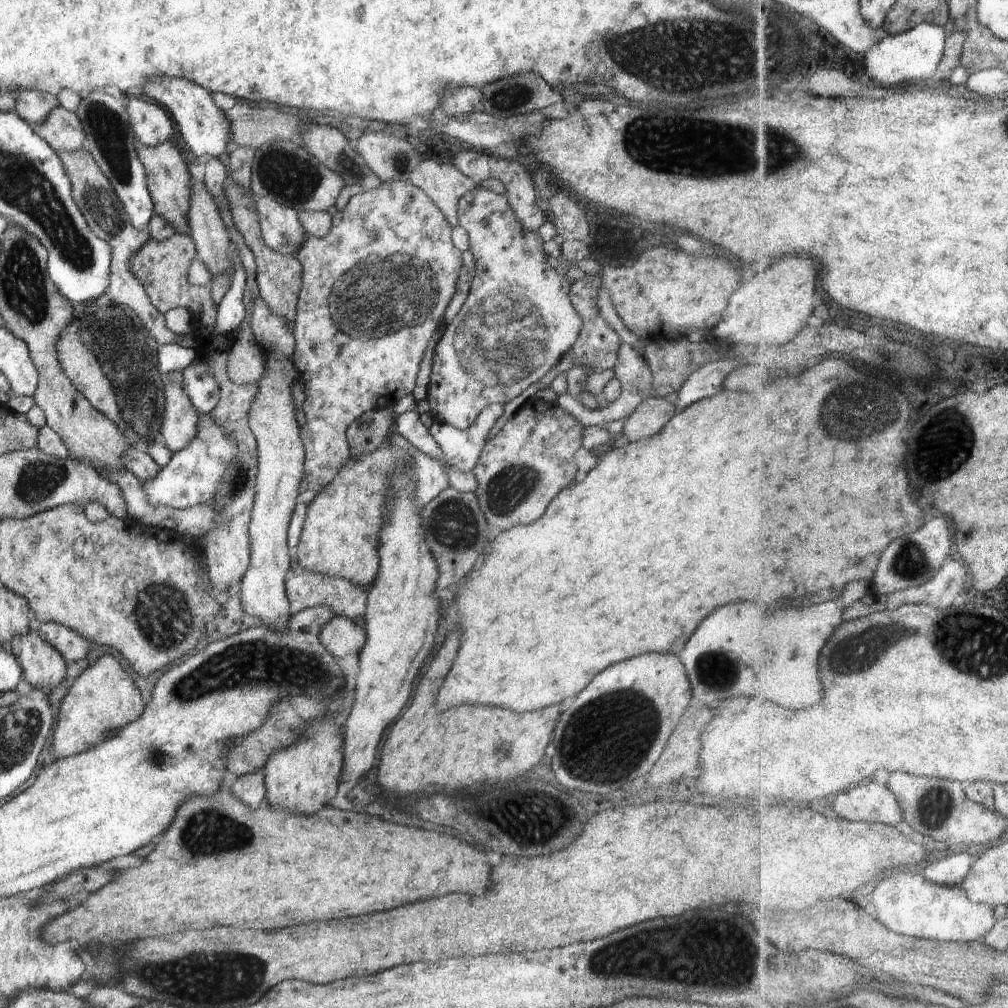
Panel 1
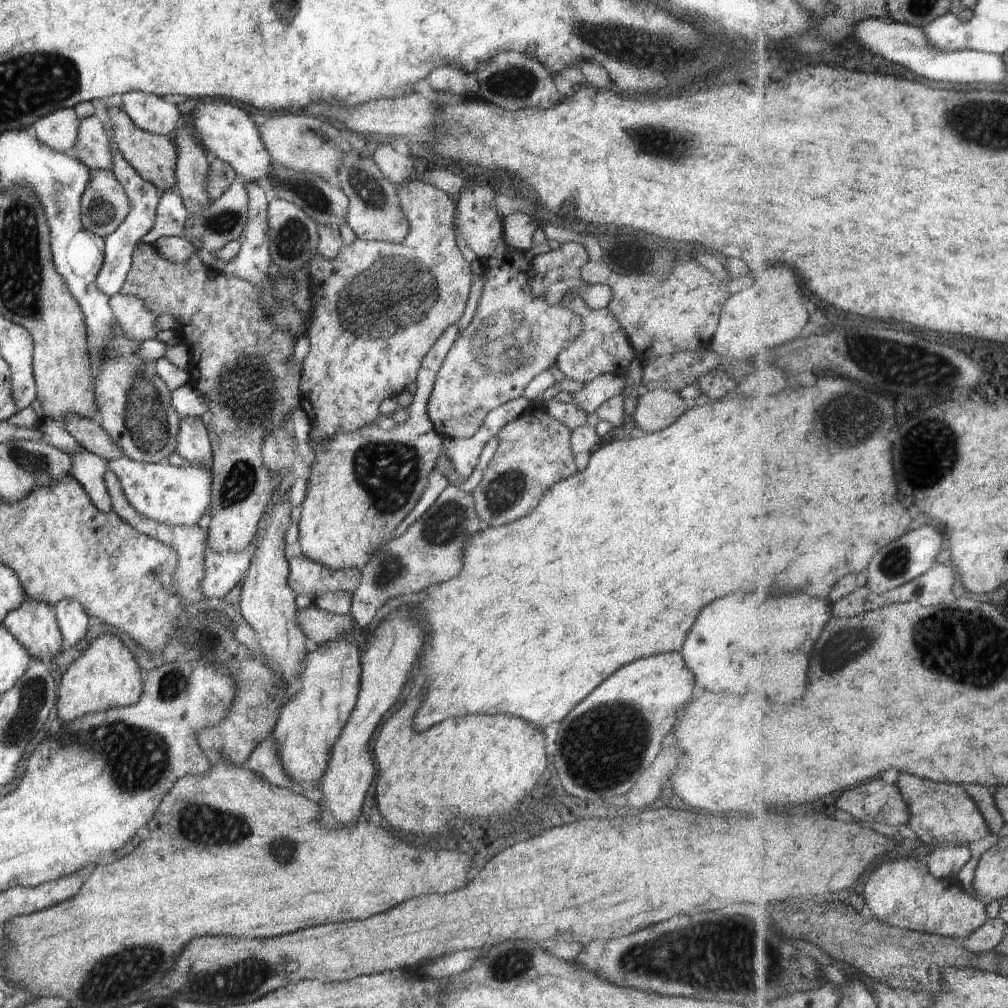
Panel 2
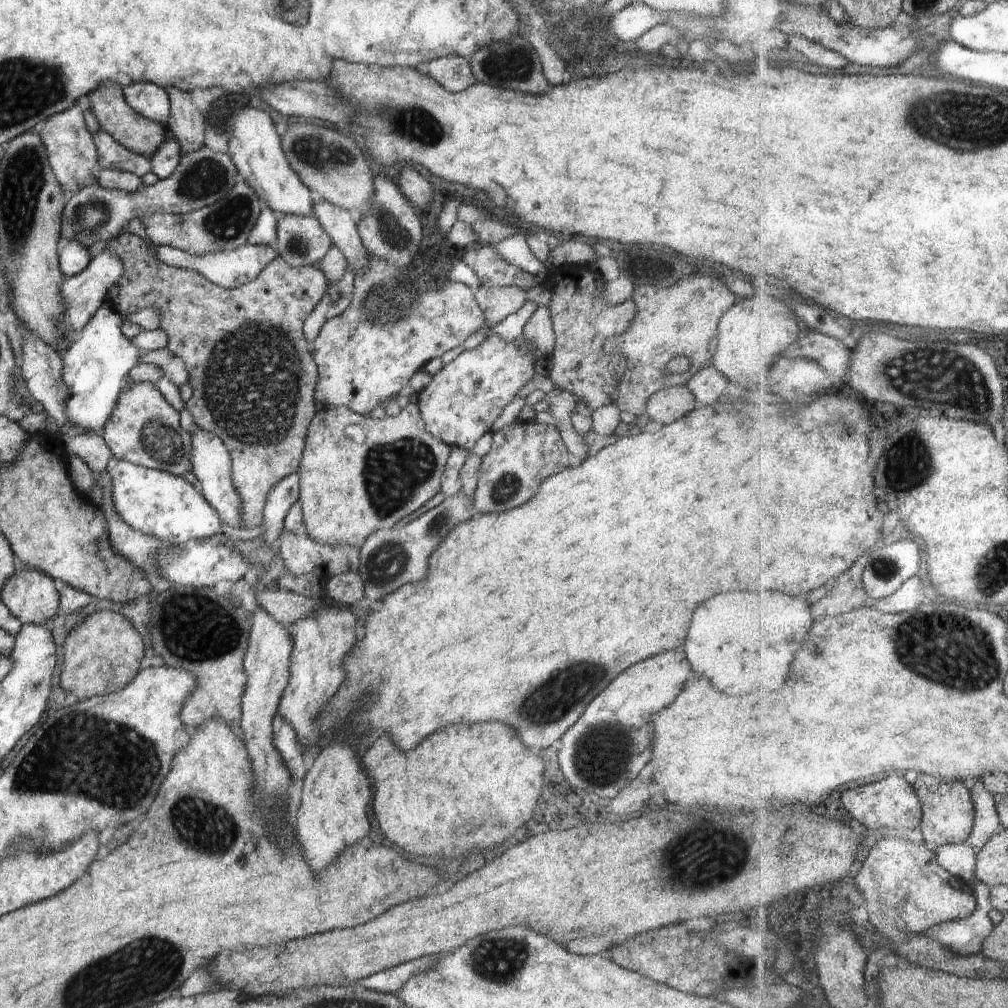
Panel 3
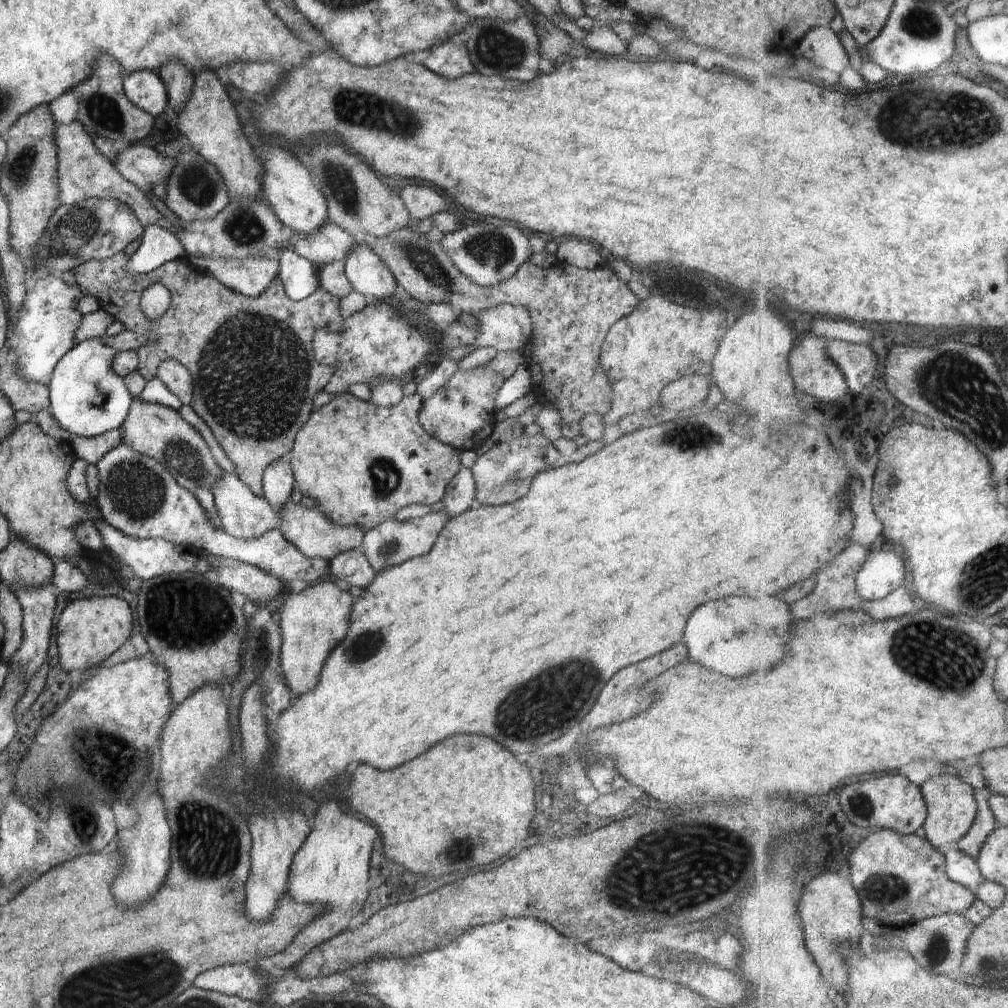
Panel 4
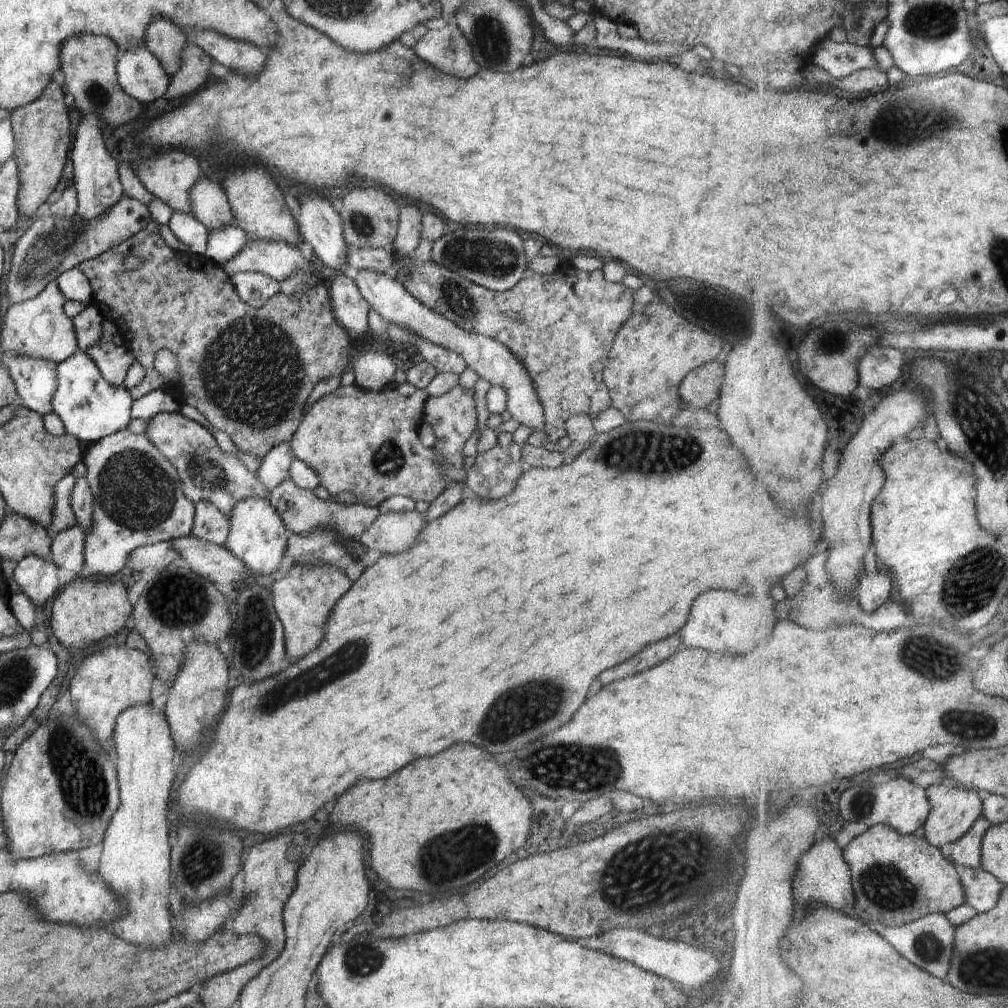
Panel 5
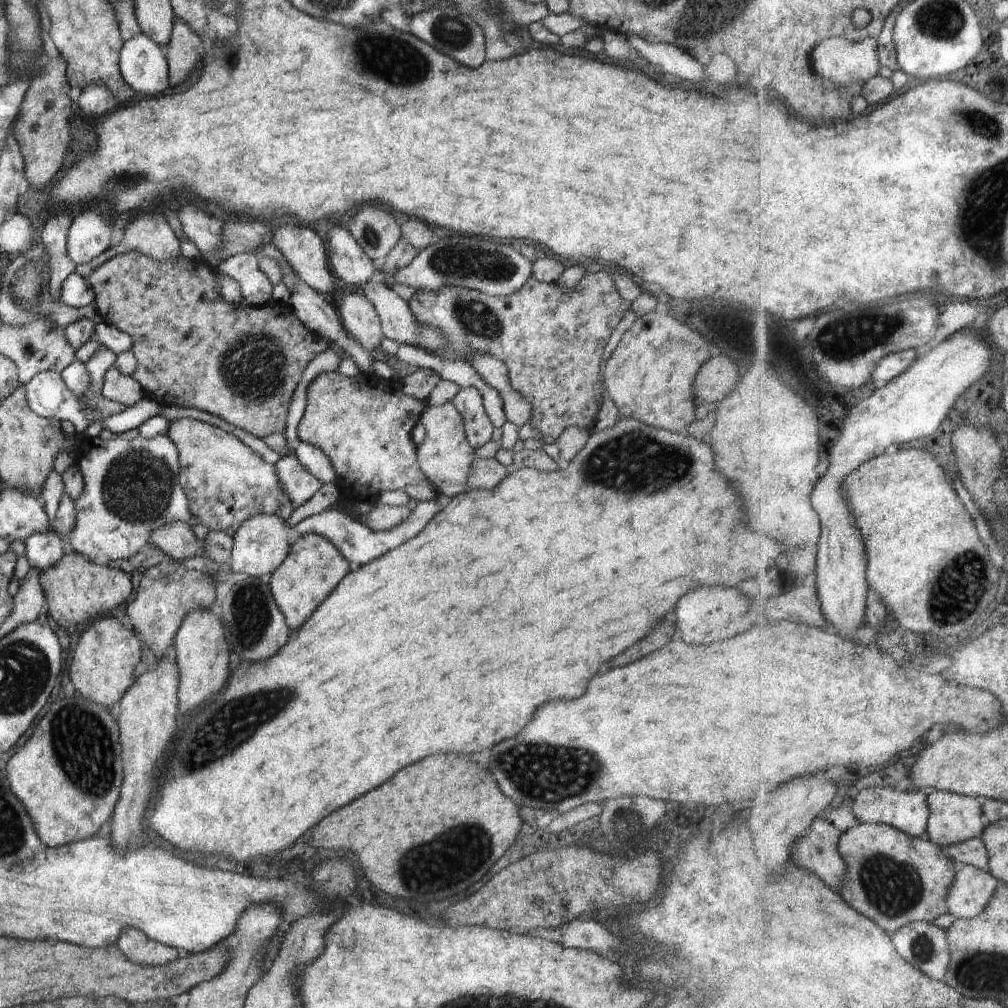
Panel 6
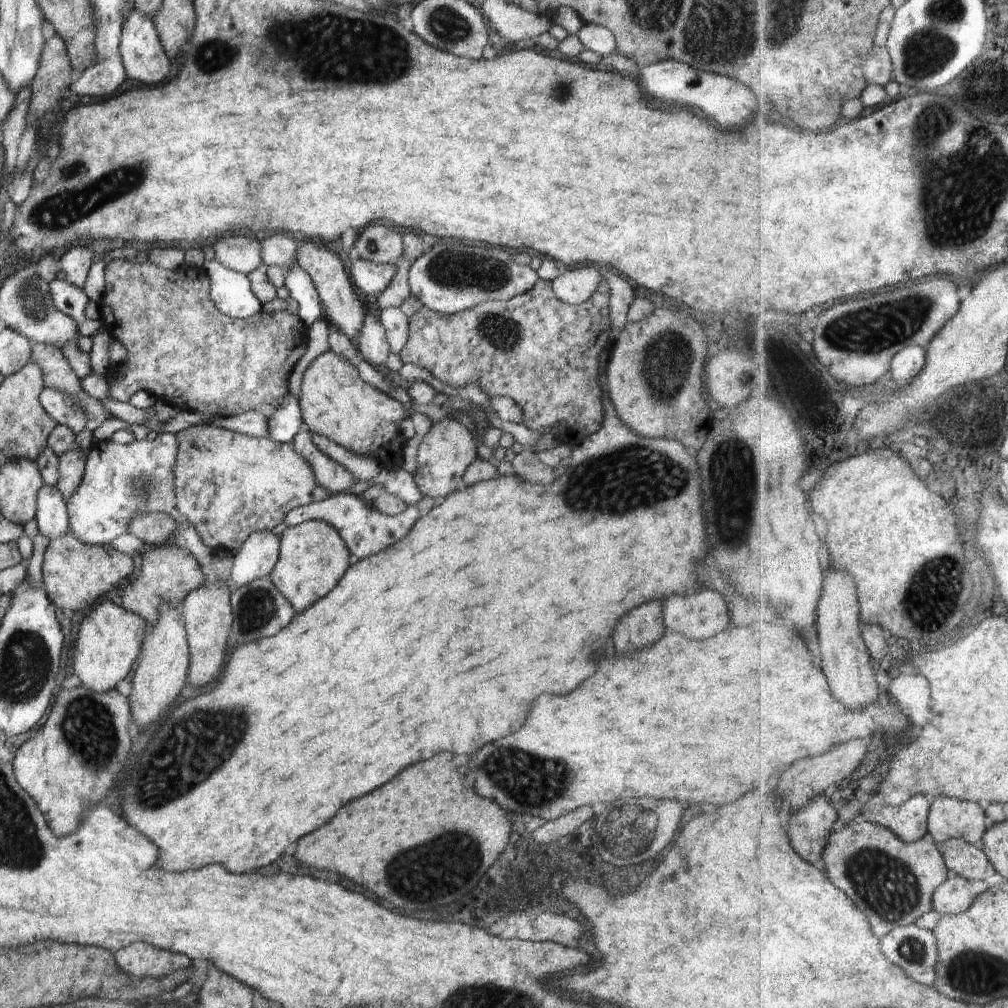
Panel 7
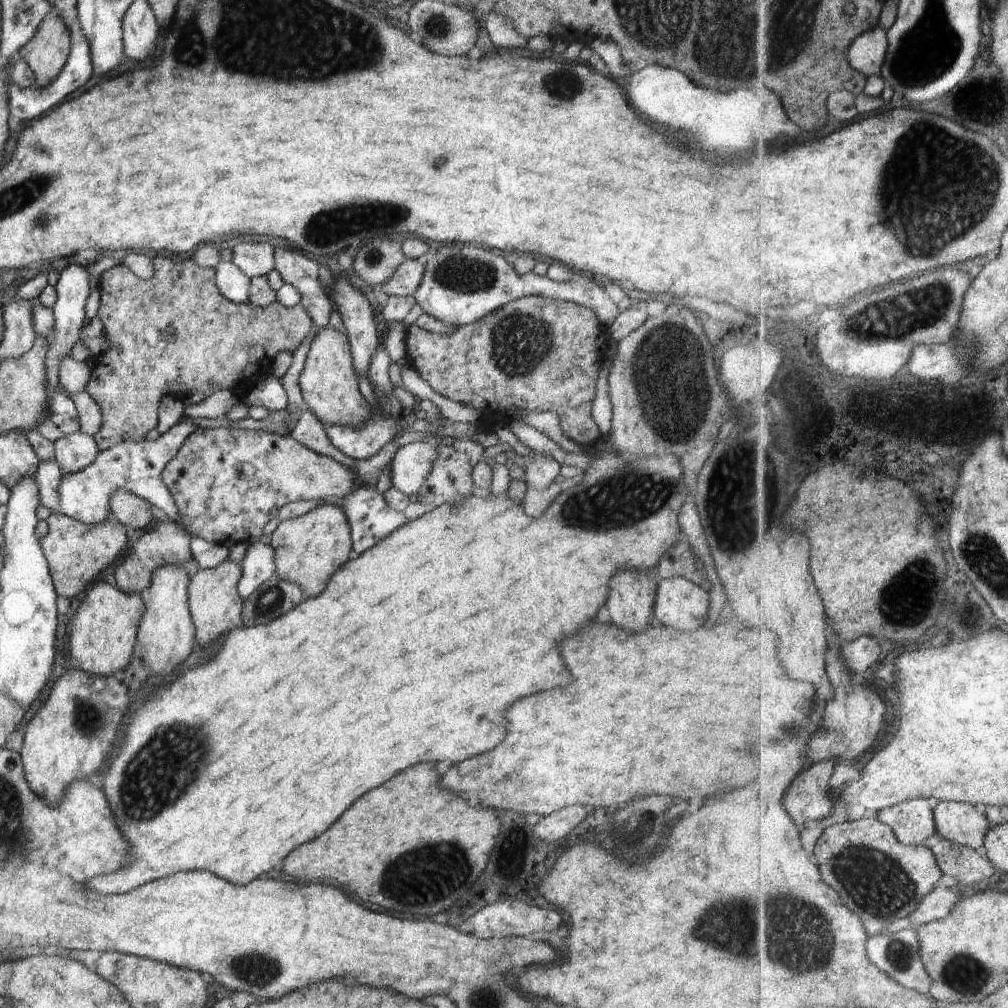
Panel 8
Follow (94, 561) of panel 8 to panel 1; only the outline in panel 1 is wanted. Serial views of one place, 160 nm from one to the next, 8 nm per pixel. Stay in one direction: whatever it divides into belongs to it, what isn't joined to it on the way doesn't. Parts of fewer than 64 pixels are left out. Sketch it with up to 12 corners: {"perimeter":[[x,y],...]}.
{"perimeter":[[111,654],[62,698],[52,759],[100,746],[144,712]]}

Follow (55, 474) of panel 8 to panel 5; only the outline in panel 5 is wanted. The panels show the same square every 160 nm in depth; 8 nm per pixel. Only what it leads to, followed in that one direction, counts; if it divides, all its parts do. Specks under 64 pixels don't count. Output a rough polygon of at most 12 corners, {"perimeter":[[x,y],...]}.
{"perimeter":[[26,557],[13,578],[44,608],[62,588],[51,560]]}

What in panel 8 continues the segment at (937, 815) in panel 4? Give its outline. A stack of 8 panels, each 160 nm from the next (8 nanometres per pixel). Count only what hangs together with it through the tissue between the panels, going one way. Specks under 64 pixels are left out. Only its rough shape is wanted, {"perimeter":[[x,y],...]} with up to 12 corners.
{"perimeter":[[942,802],[939,833],[985,851],[990,820],[972,804]]}

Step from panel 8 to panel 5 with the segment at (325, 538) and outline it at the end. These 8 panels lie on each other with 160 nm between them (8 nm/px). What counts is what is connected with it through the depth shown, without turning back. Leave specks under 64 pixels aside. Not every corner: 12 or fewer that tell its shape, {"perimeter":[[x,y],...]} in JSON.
{"perimeter":[[301,567],[273,583],[291,664],[322,640],[352,581]]}

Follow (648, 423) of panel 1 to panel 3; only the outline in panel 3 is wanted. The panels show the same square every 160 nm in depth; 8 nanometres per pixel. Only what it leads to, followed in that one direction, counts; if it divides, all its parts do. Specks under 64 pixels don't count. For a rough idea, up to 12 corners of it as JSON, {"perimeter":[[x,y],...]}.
{"perimeter":[[686,384],[651,394],[645,413],[667,425],[696,404]]}

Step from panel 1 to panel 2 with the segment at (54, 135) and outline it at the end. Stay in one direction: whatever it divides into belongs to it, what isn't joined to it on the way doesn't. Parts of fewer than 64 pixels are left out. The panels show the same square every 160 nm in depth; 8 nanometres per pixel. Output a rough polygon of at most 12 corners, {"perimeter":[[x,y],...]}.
{"perimeter":[[96,115],[79,119],[65,153],[89,169],[110,171],[108,132]]}

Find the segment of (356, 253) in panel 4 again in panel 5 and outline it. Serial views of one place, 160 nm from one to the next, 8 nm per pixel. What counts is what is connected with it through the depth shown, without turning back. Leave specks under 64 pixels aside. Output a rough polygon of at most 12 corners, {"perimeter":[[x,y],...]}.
{"perimeter":[[393,274],[353,281],[385,322],[458,353],[504,387],[516,422],[545,430],[528,371],[501,342],[424,306]]}

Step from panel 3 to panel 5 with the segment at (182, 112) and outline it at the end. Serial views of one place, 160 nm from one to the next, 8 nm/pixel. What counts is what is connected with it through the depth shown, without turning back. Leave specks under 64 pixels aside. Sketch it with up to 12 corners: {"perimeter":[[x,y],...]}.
{"perimeter":[[154,17],[143,46],[171,79],[189,42],[184,31]]}

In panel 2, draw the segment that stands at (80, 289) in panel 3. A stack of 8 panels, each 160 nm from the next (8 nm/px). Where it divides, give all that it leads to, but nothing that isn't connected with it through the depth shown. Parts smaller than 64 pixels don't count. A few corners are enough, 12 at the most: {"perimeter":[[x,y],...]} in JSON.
{"perimeter":[[110,136],[112,174],[131,204],[105,237],[99,291],[114,296],[134,247],[154,228],[161,194],[122,156]]}

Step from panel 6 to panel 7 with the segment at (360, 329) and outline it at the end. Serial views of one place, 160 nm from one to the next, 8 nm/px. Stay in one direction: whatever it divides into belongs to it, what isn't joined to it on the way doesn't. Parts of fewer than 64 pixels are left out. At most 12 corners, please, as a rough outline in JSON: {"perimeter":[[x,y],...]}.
{"perimeter":[[366,313],[355,345],[360,358],[386,370],[391,350],[379,318]]}

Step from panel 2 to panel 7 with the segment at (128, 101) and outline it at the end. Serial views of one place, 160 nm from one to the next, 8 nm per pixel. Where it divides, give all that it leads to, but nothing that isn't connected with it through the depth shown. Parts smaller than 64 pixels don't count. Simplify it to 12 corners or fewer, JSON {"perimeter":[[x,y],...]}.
{"perimeter":[[136,8],[119,51],[127,78],[168,78],[170,60],[152,20]]}

